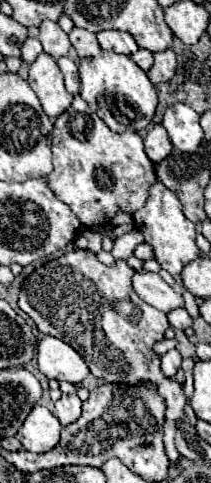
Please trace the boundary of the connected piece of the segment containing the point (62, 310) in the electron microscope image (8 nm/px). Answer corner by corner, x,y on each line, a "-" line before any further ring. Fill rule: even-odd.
72,250
42,264
24,280
18,306
36,322
42,334
60,338
82,354
96,378
122,384
138,384
142,380
154,382
168,406
164,422
166,454
170,466
178,466
180,454
174,446
174,434
176,424
184,418
186,394
178,382
160,372
160,358
152,352
152,344
164,338
164,330
170,324
166,314
138,298
132,288
132,276
134,270
124,260
108,268
100,264
90,250

